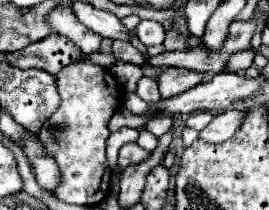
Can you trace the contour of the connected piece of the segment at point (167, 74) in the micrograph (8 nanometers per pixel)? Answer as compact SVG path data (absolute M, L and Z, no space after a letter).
M165 67L163 75L159 77L159 91L163 99L169 99L173 95L179 95L199 83L205 81L203 73L195 73L195 71L181 71L177 67Z

